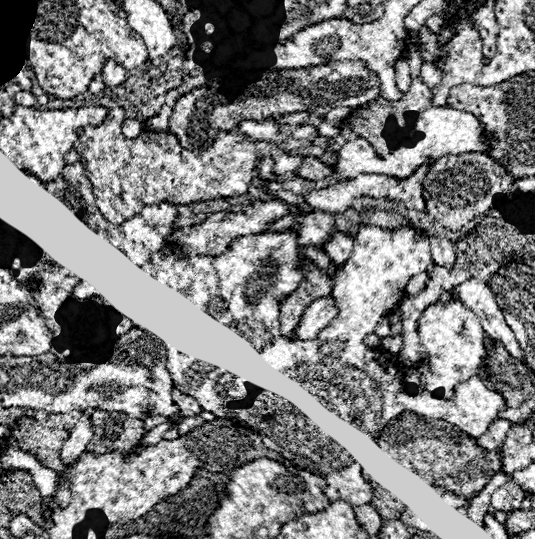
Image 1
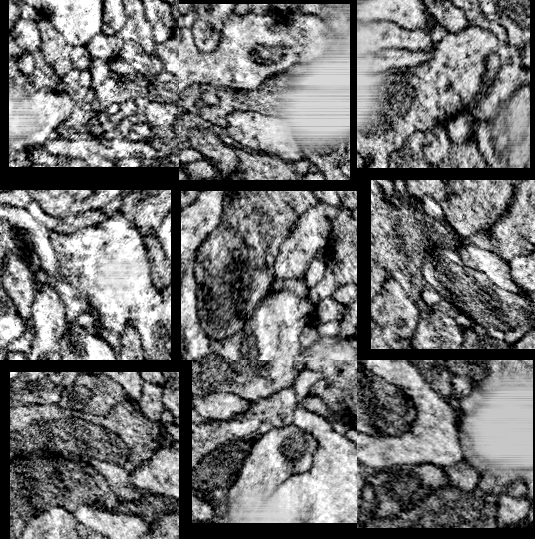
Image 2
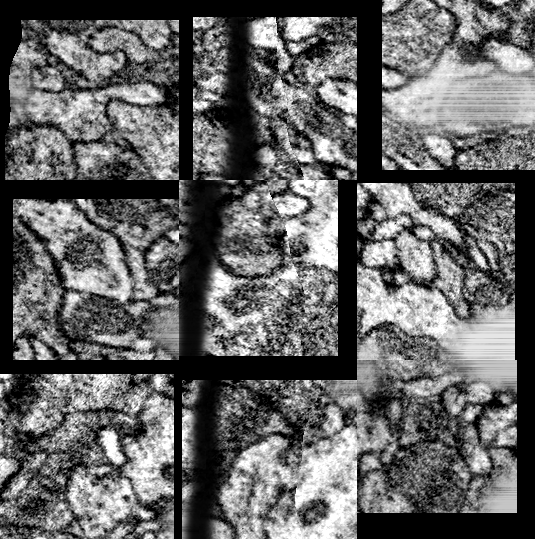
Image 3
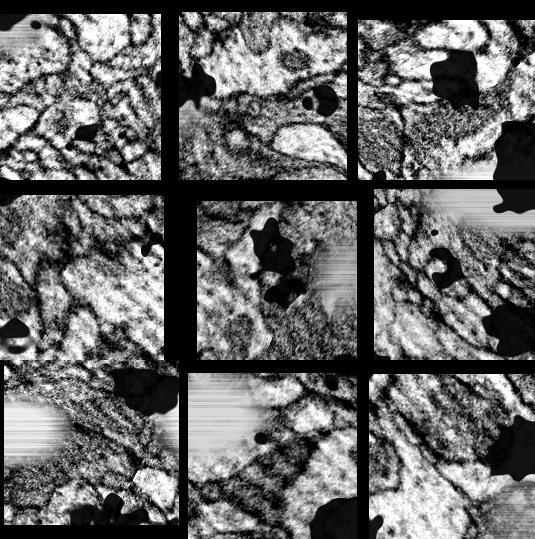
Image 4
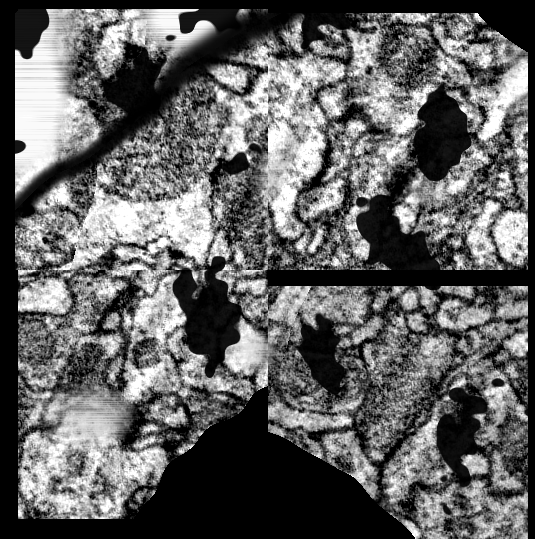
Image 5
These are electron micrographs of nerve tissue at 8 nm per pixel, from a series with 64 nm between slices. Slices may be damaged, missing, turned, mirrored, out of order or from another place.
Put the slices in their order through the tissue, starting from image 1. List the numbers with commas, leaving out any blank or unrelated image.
1, 3, 5, 4, 2

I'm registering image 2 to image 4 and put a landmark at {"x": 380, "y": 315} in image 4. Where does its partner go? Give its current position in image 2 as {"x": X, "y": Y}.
{"x": 286, "y": 359}

